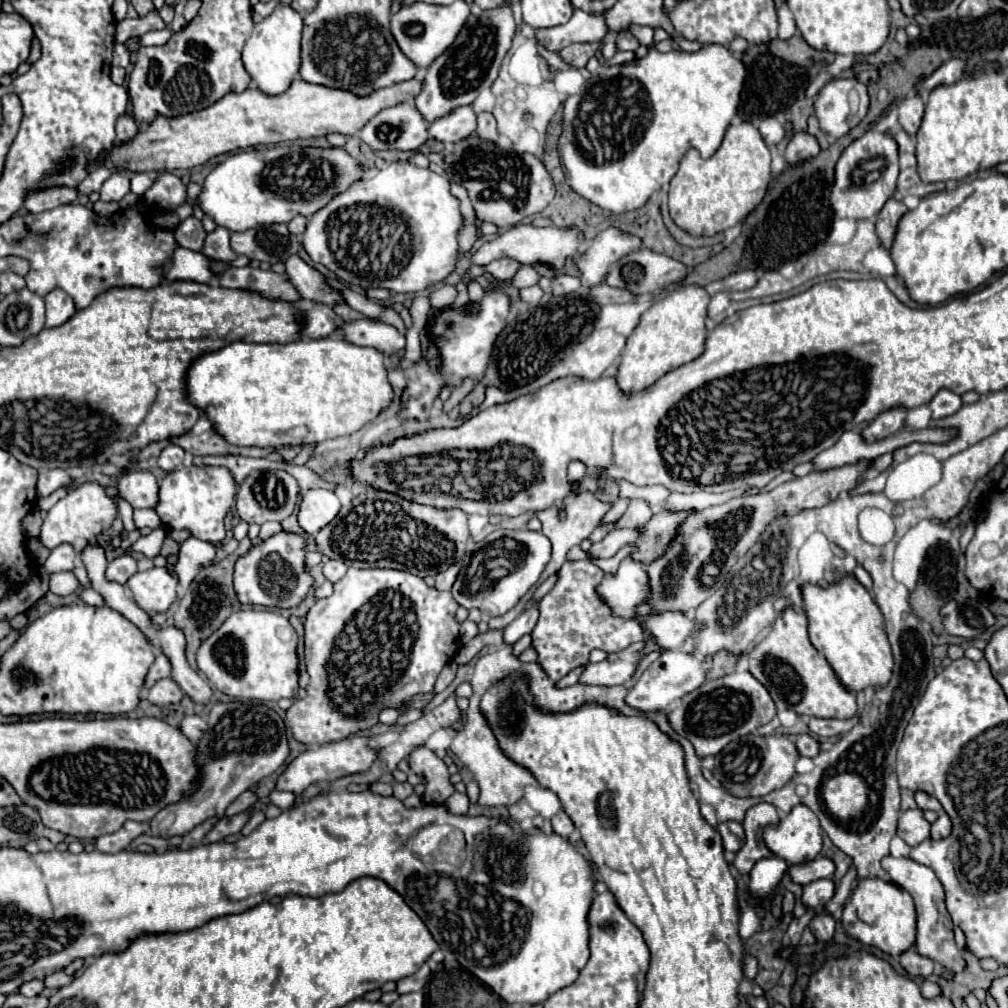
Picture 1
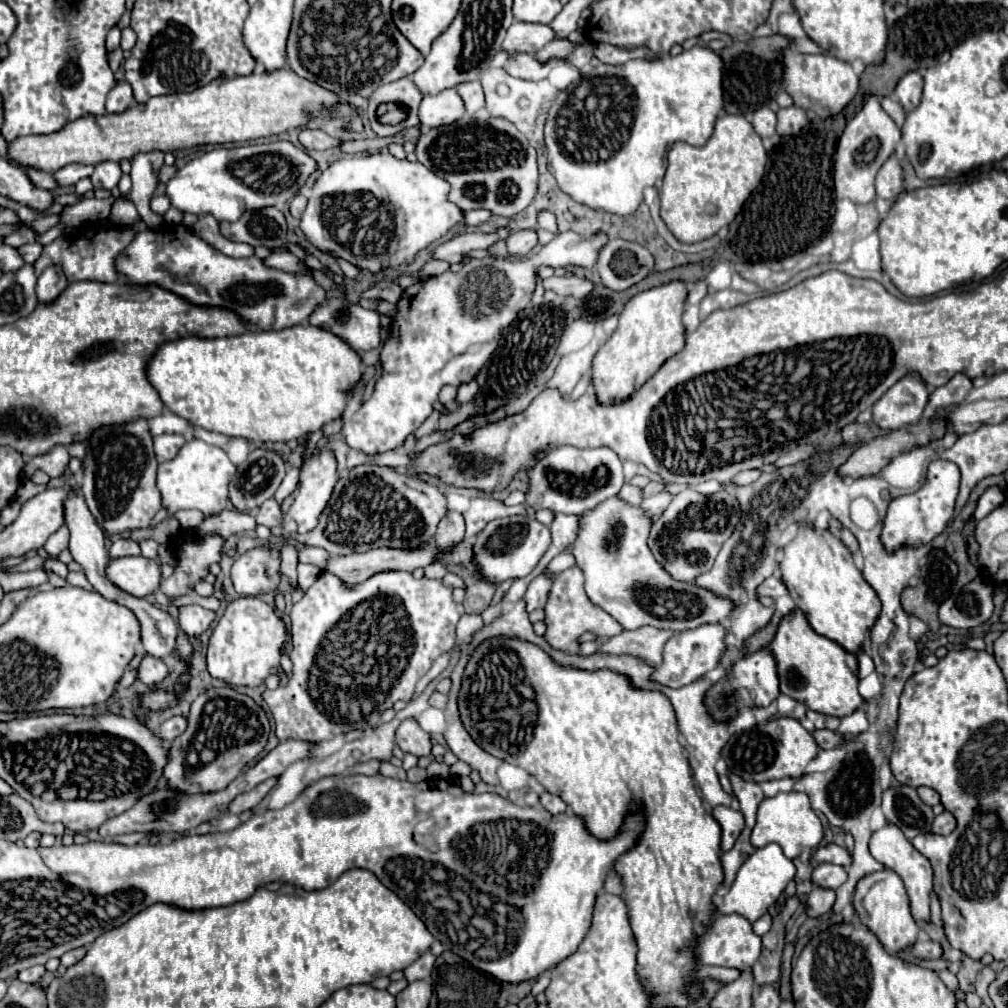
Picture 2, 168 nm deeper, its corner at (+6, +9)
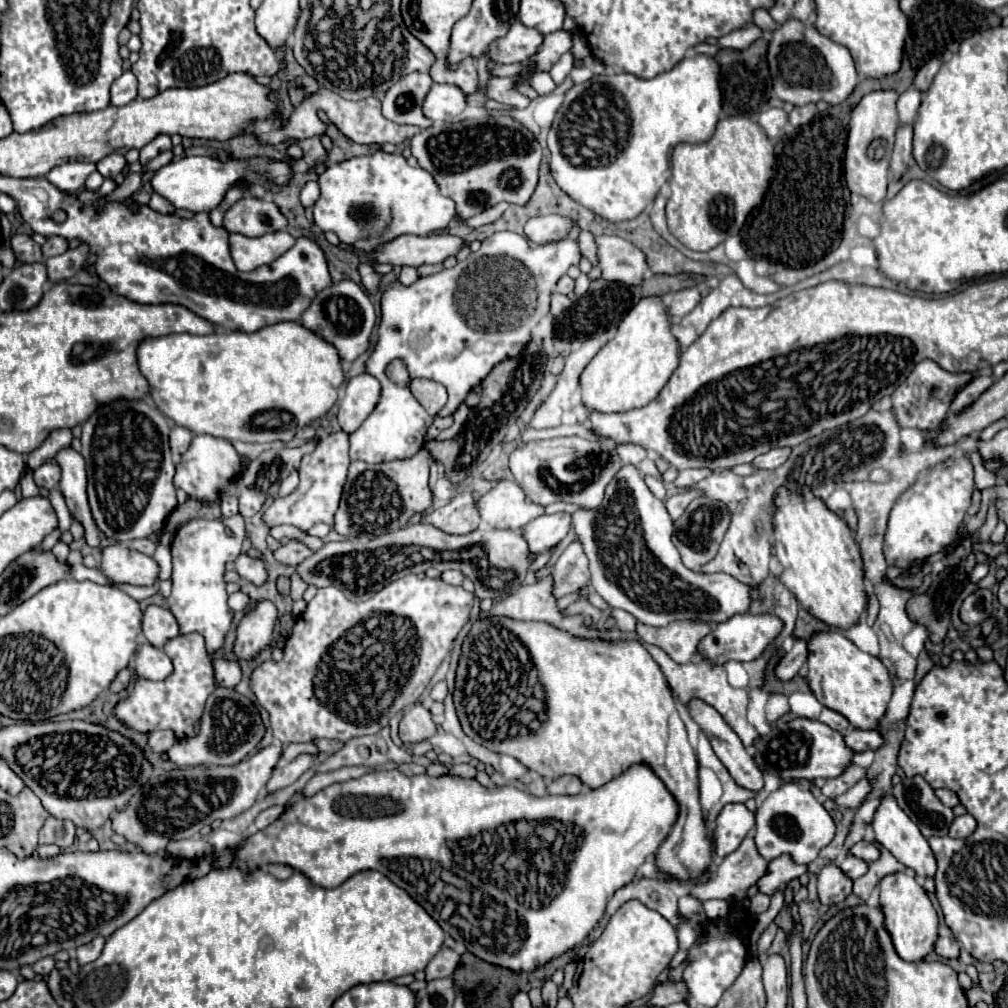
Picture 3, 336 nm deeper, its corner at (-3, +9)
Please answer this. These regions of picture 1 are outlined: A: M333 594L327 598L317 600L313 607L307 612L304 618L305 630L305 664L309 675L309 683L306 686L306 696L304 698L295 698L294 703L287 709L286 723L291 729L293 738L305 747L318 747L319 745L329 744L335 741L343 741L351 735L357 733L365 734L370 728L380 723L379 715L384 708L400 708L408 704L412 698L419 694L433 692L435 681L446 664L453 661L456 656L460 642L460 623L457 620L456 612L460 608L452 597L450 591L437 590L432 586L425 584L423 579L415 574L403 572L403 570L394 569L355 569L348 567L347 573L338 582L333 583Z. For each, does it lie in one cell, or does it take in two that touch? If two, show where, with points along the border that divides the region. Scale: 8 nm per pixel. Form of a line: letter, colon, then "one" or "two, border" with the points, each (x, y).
A: one

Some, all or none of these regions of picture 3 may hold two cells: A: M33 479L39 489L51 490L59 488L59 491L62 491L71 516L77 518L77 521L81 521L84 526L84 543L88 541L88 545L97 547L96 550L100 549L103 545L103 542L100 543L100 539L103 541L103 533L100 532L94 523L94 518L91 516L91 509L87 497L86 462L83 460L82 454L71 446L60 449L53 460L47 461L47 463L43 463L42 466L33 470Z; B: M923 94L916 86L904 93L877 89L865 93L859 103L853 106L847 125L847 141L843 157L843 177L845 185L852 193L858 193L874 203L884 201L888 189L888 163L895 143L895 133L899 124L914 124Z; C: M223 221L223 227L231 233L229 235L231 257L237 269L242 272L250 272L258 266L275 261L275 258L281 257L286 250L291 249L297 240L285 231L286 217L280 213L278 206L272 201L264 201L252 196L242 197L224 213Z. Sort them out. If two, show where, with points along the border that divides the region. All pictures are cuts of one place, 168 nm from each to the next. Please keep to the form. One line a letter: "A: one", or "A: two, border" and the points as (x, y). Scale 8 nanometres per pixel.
A: two, border (52, 460), (60, 467), (58, 487)
B: two, border (899, 94), (896, 101), (896, 110), (901, 123)
C: two, border (284, 230), (278, 229), (258, 236), (249, 236), (242, 232), (231, 233)

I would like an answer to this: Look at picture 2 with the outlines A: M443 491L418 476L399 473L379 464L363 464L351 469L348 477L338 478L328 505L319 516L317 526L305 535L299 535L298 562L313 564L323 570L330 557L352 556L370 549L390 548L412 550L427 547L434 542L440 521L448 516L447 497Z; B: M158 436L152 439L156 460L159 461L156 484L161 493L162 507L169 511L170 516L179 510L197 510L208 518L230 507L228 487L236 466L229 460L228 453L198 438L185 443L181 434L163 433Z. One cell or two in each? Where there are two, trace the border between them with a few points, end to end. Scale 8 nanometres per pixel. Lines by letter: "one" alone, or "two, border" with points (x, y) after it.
A: two, border (301, 546), (319, 546), (330, 556)
B: two, border (185, 443), (172, 458), (159, 462)

